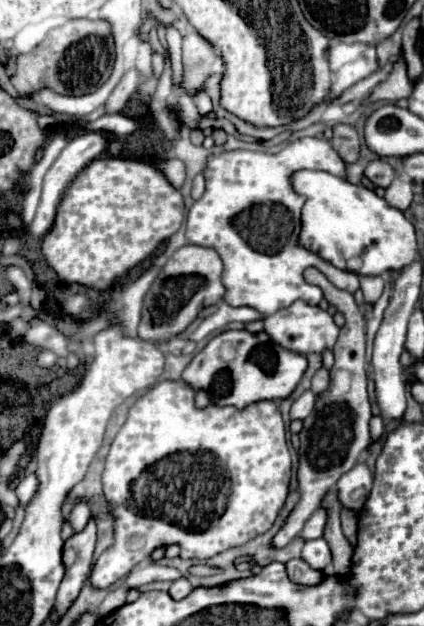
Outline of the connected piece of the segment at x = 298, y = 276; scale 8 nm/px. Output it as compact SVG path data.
M303 137L293 143L289 143L283 151L277 155L265 153L265 151L223 151L219 155L209 155L205 163L205 193L199 201L193 203L187 215L187 241L193 245L201 247L211 247L215 249L225 265L223 271L223 285L227 289L223 301L229 303L231 307L251 307L259 311L263 317L273 315L275 311L289 307L293 301L303 299L309 305L317 305L321 301L321 289L317 285L309 285L303 279L303 271L307 267L317 267L335 287L339 289L349 289L357 291L359 289L359 275L353 271L343 271L337 269L333 263L327 259L319 257L317 253L305 249L299 243L299 233L301 233L301 209L305 203L305 197L295 193L291 175L303 169L315 169L315 171L327 171L333 173L341 179L347 177L347 165L343 159L337 155L337 151L331 147L329 141L325 139L311 139Z

